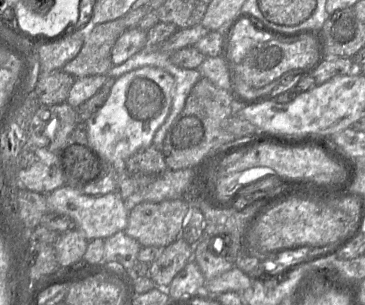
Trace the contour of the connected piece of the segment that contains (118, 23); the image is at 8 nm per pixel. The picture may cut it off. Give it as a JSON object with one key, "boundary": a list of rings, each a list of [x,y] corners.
{"boundary":[[[124,17],[94,26],[80,52],[65,64],[63,70],[75,78],[108,74],[113,66],[112,49],[126,29]]]}

